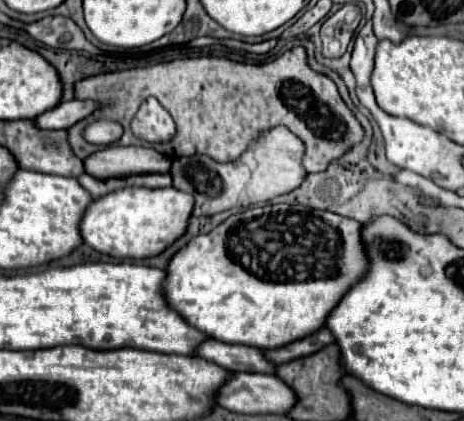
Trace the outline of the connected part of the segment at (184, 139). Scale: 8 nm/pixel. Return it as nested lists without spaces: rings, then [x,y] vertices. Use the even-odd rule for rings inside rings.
[[[295,46],[277,60],[259,66],[207,56],[161,62],[123,72],[107,72],[77,82],[75,96],[79,100],[89,98],[99,102],[103,100],[105,104],[111,102],[103,110],[97,110],[69,128],[71,148],[81,160],[95,152],[95,146],[83,138],[85,126],[95,122],[95,118],[109,118],[123,126],[119,146],[151,146],[171,158],[205,154],[215,162],[231,162],[239,158],[239,154],[247,150],[249,142],[255,140],[265,128],[287,126],[307,146],[305,168],[309,172],[325,170],[331,160],[349,152],[349,148],[363,140],[363,126],[341,100],[335,82],[329,76],[309,68],[303,46]],[[149,96],[155,96],[177,124],[177,134],[171,142],[141,142],[129,128],[131,118]]]

